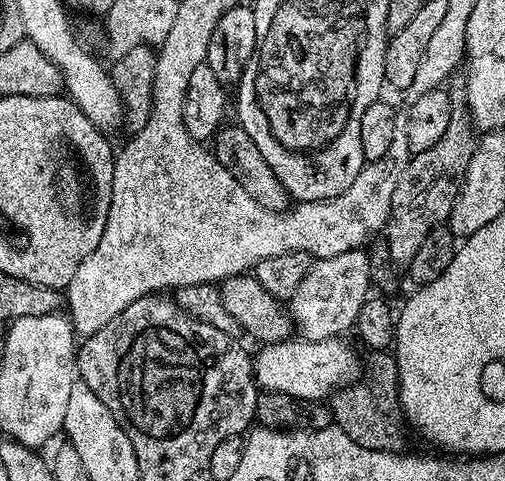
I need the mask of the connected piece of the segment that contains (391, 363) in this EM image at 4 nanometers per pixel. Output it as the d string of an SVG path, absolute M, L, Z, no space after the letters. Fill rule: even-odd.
M390 351L374 353L375 381L372 384L356 382L340 388L330 397L329 407L333 413L334 423L357 446L365 446L378 452L403 452L403 407L399 401L399 371L395 365L395 357Z

